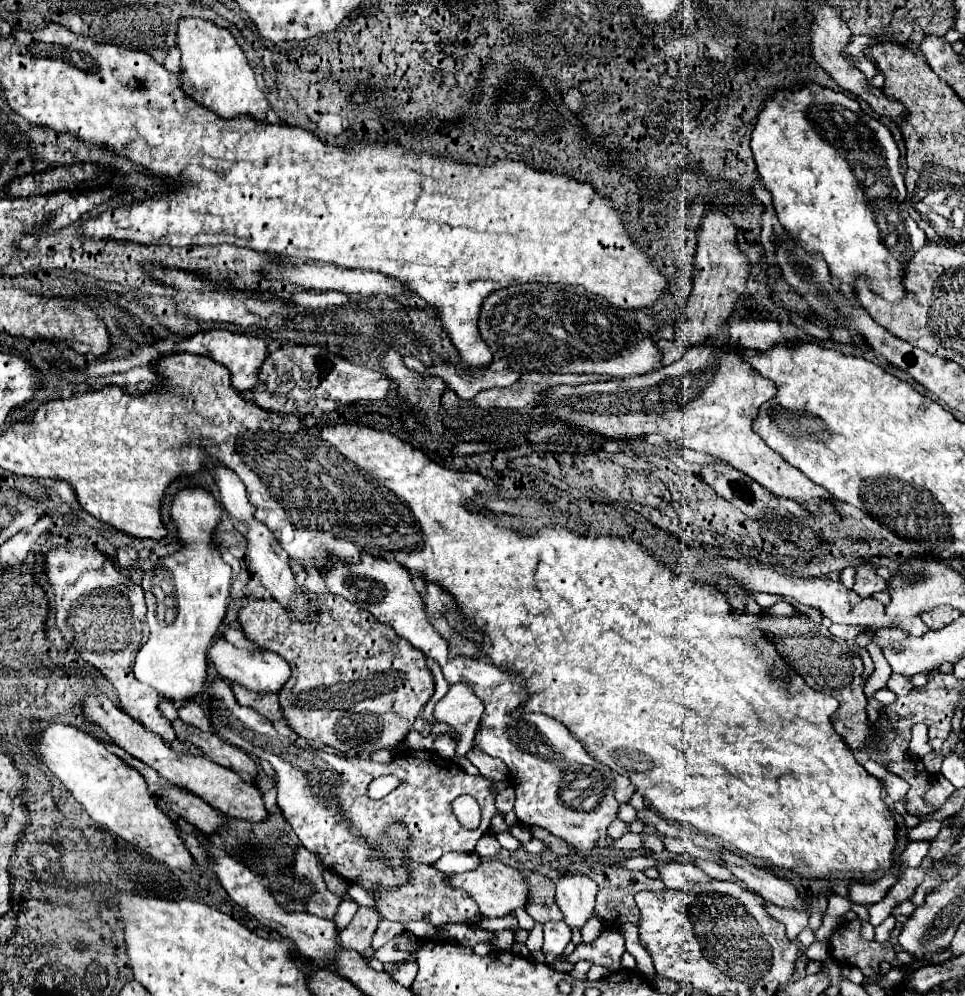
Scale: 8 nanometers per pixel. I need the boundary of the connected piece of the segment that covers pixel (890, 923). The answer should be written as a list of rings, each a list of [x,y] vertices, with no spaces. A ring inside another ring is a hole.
[[[891,914],[883,924],[879,924],[877,928],[875,928],[875,940],[877,942],[887,942],[889,940],[889,932],[895,928],[895,916]]]

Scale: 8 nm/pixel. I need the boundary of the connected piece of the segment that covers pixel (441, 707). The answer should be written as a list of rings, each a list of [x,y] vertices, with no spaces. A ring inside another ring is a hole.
[[[457,682],[451,684],[449,692],[437,702],[433,714],[439,722],[453,726],[461,734],[457,742],[457,756],[465,756],[473,748],[473,736],[483,714],[483,702],[467,684]]]

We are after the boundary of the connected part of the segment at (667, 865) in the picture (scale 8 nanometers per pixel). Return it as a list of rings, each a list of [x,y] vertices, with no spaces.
[[[689,858],[663,862],[663,864],[657,866],[657,872],[659,872],[659,878],[665,884],[665,888],[679,888],[679,890],[683,890],[685,886],[709,880],[709,876],[703,874],[697,866],[693,866],[693,862]]]

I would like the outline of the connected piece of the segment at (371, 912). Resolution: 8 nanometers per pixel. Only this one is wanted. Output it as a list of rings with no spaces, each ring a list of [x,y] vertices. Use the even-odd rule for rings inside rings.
[[[359,906],[351,924],[345,930],[341,930],[343,948],[353,948],[357,952],[363,952],[365,948],[369,948],[371,946],[371,936],[377,930],[379,920],[381,920],[381,916],[375,908]]]

